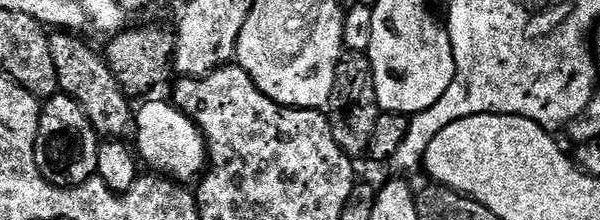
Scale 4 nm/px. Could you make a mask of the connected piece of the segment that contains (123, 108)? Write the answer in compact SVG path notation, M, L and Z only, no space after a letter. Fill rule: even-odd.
M58 31L50 41L50 57L52 67L58 76L59 90L65 96L76 99L88 115L92 127L98 132L102 139L126 139L135 132L136 113L132 108L131 98L116 83L112 71L106 66L103 56L89 49L84 42L80 41L73 32ZM131 105L131 109L130 109Z

